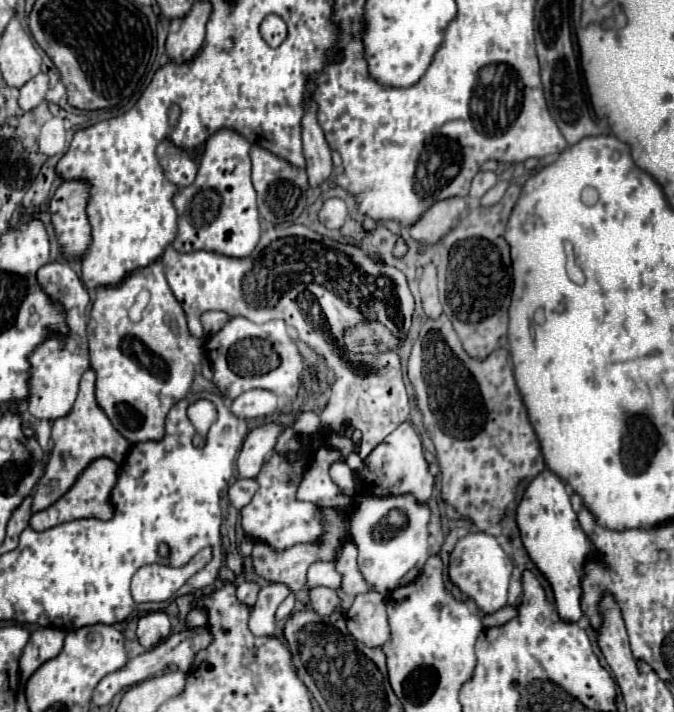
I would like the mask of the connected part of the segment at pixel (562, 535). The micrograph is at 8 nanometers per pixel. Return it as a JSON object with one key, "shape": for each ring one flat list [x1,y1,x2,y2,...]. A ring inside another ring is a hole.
{"shape":[[540,472,526,488,524,498,516,512,520,536,526,552,538,566,538,570,550,580,558,614,564,622,578,622,582,618,580,610,580,586,578,574,582,574,582,558,586,558,586,550,590,550,590,542,586,542,586,534,578,526,576,512,570,506,570,496,566,492,564,482,552,472]]}

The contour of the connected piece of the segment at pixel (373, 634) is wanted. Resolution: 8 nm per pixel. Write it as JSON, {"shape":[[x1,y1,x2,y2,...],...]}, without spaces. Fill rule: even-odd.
{"shape":[[372,590,354,598,354,604,346,612,346,622,348,632,366,646,382,646,390,636,384,596]]}

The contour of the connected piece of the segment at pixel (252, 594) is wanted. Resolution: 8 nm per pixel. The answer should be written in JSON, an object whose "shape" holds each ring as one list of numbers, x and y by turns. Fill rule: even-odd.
{"shape":[[242,582,238,588,240,588,240,592,238,592,240,602,252,606,252,604,256,602,256,596,258,596,258,592,260,592,260,586,258,586,256,582]]}

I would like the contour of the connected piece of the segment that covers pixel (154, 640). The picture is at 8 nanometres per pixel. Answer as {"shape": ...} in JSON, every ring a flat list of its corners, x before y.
{"shape":[[150,612,138,620,136,636,144,648,152,648,170,634,170,620,164,612]]}

